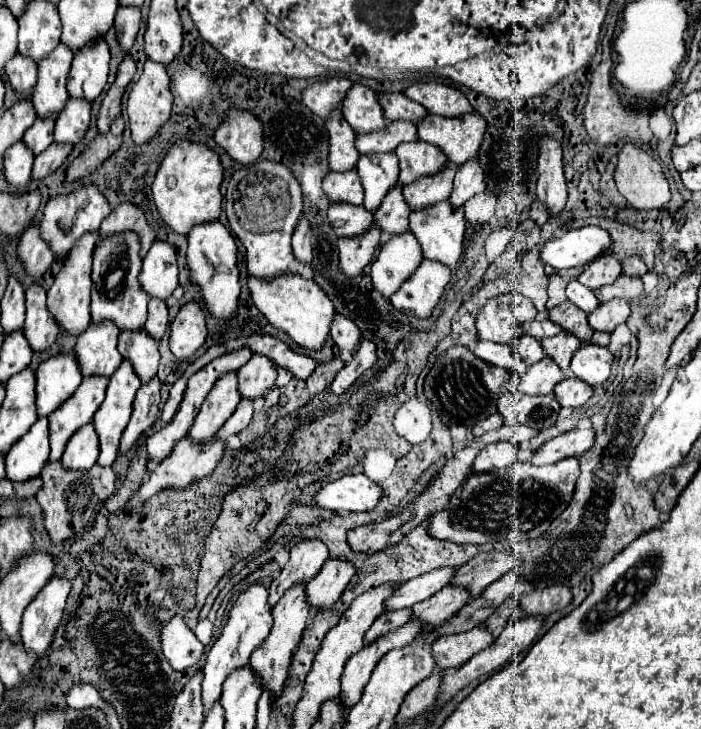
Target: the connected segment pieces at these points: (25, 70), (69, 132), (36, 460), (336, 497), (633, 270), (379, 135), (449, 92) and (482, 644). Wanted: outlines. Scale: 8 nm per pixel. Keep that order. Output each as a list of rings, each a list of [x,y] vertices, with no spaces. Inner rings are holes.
[[[22,53],[14,55],[10,61],[6,61],[4,71],[6,71],[8,83],[16,89],[16,93],[20,97],[24,97],[26,93],[32,91],[32,87],[36,83],[36,63],[30,57],[26,57]]]
[[[70,97],[64,105],[64,109],[58,115],[54,139],[58,143],[78,143],[88,129],[90,123],[90,103],[86,99]]]
[[[38,417],[28,433],[24,433],[6,453],[6,477],[26,481],[40,475],[42,463],[48,461],[48,455],[48,417]]]
[[[344,475],[332,483],[322,485],[314,493],[318,507],[330,511],[370,511],[378,505],[382,489],[366,475]]]
[[[630,255],[622,261],[623,274],[632,277],[642,277],[646,273],[646,264],[639,256]]]
[[[390,121],[384,129],[356,135],[356,149],[360,153],[388,153],[398,147],[398,143],[404,141],[414,141],[418,139],[416,135],[416,125],[410,121]]]
[[[434,81],[414,83],[404,91],[404,95],[424,105],[426,111],[438,113],[442,117],[460,117],[472,111],[472,105],[464,97],[464,93],[444,83],[434,83]]]
[[[474,627],[466,633],[444,635],[434,641],[432,655],[442,669],[462,667],[472,655],[486,649],[494,641],[494,635],[486,627]]]

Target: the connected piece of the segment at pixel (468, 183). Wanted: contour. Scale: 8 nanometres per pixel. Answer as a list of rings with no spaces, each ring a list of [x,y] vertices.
[[[474,157],[474,159],[466,161],[462,167],[458,167],[456,177],[454,177],[454,191],[450,195],[450,203],[454,203],[454,207],[460,207],[476,193],[482,193],[484,189],[486,189],[484,169],[482,169],[480,161]]]

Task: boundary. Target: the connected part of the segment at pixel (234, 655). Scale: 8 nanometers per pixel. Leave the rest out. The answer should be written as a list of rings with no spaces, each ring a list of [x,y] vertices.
[[[254,583],[236,599],[236,603],[230,609],[228,623],[222,629],[222,635],[216,639],[216,643],[206,653],[204,681],[202,681],[204,707],[210,707],[210,703],[214,703],[214,699],[220,697],[222,683],[226,681],[226,675],[230,675],[230,671],[250,663],[250,655],[254,647],[258,647],[262,639],[266,639],[266,635],[270,633],[270,627],[272,627],[272,611],[268,605],[268,589],[260,583]]]

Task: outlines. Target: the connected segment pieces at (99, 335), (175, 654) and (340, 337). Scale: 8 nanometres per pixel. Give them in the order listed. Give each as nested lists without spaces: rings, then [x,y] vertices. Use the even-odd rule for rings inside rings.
[[[92,321],[78,335],[78,343],[74,351],[84,377],[96,373],[110,377],[116,371],[118,361],[122,361],[122,355],[118,355],[116,349],[118,333],[120,329],[110,321],[102,321],[102,323]]]
[[[176,615],[160,629],[162,655],[176,671],[184,671],[190,665],[198,663],[204,655],[204,645],[196,639],[196,635],[186,627],[182,615]]]
[[[336,313],[332,319],[330,337],[334,339],[334,343],[340,349],[348,349],[348,353],[354,353],[358,349],[358,343],[360,343],[360,331],[358,331],[356,323],[340,313]]]

